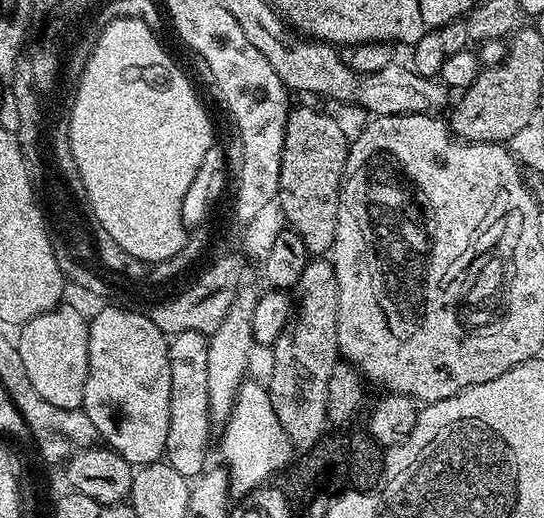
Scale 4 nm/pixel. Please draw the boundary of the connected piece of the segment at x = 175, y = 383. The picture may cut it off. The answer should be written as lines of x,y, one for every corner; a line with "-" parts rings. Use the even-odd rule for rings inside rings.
182,332
169,340
169,362
171,363
171,397
169,398
169,438
165,453
166,463
177,470
177,474
188,478
203,475
207,464
207,439
211,436
213,425
209,414
209,354
208,337
201,332

